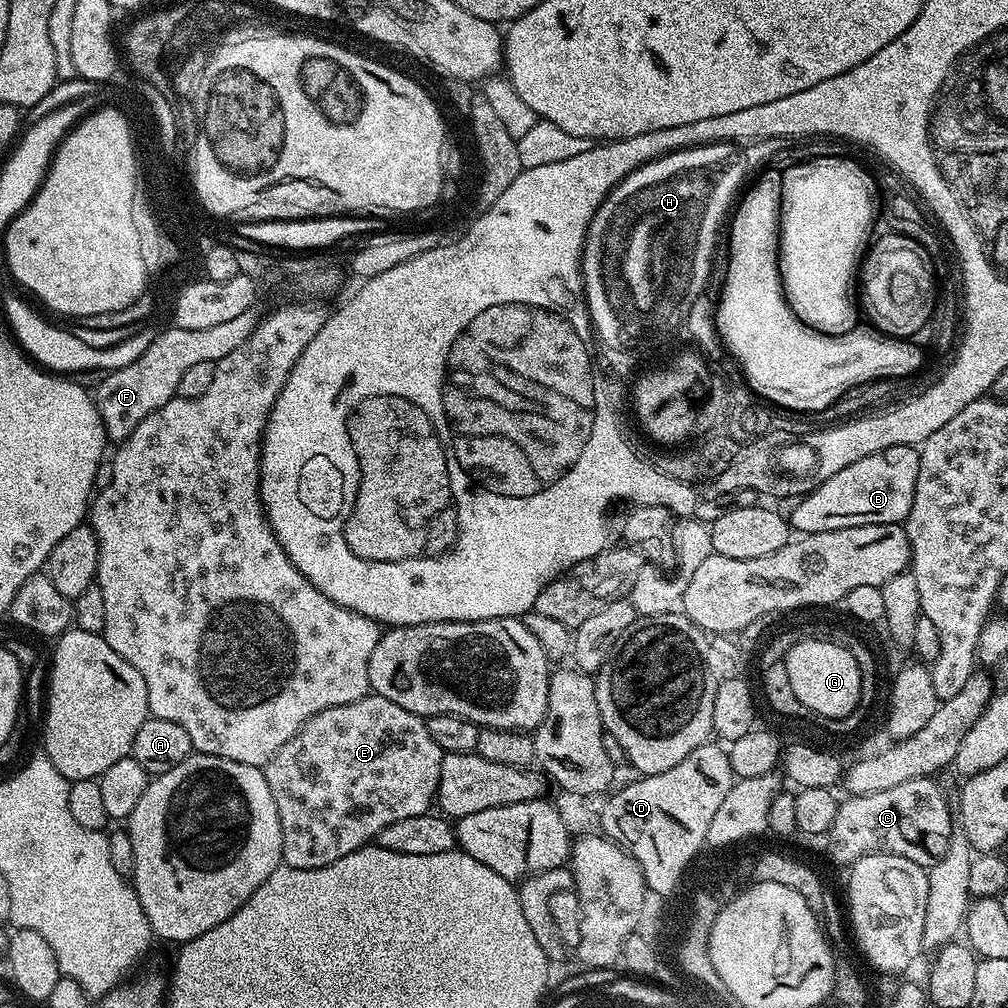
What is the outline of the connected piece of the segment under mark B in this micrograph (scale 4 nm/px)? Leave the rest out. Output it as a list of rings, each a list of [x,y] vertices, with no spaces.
[[[894,446],[885,452],[870,454],[846,470],[838,470],[834,478],[826,478],[822,486],[799,497],[792,508],[790,524],[797,533],[842,530],[867,524],[898,524],[908,519],[918,482],[919,451],[913,446]]]

